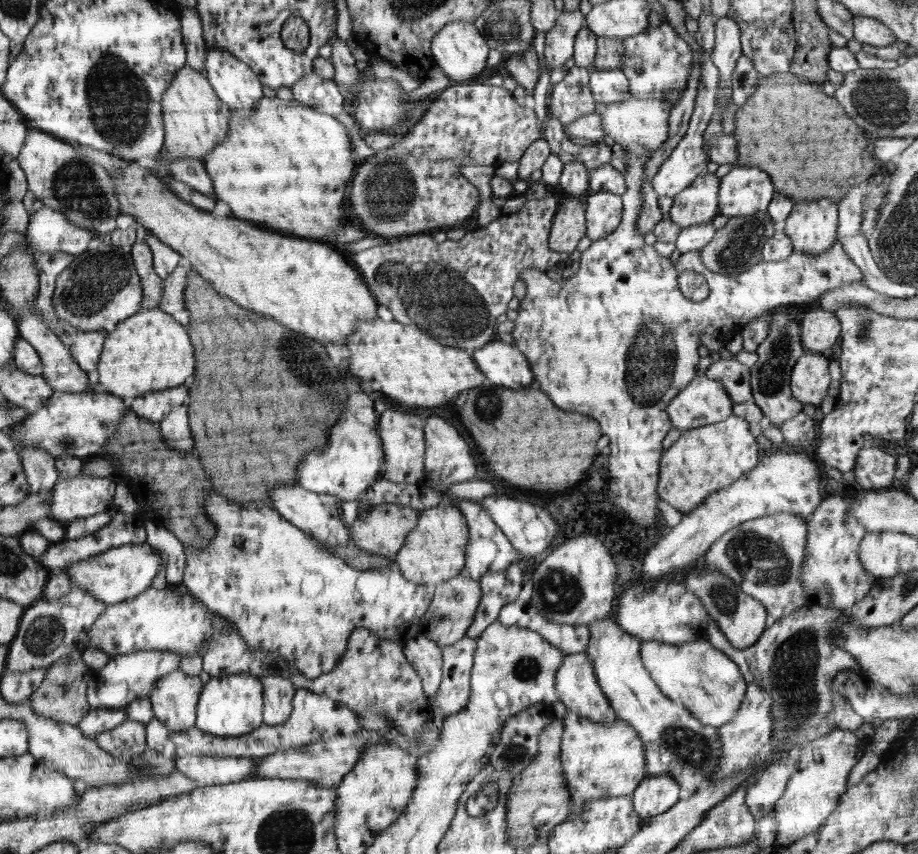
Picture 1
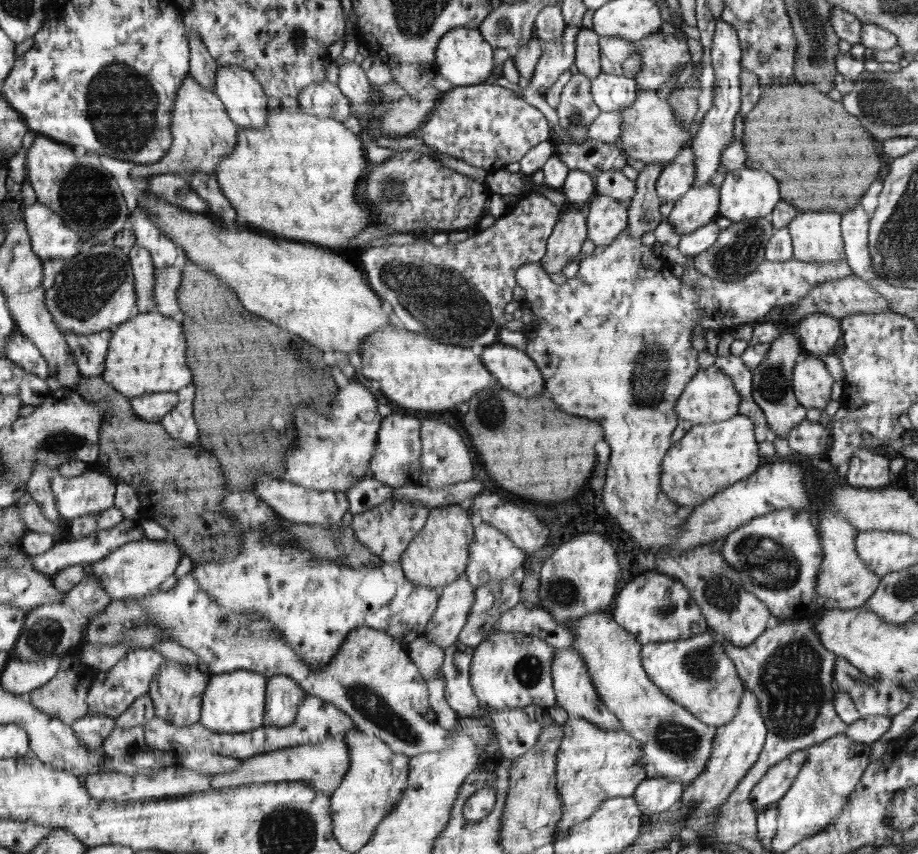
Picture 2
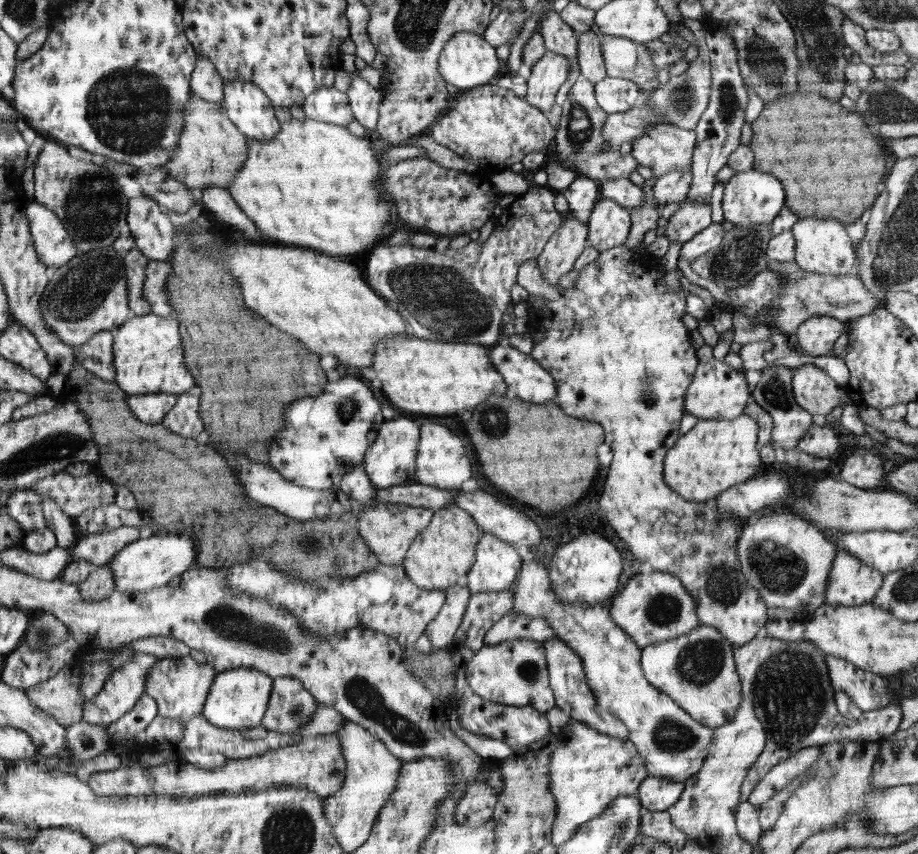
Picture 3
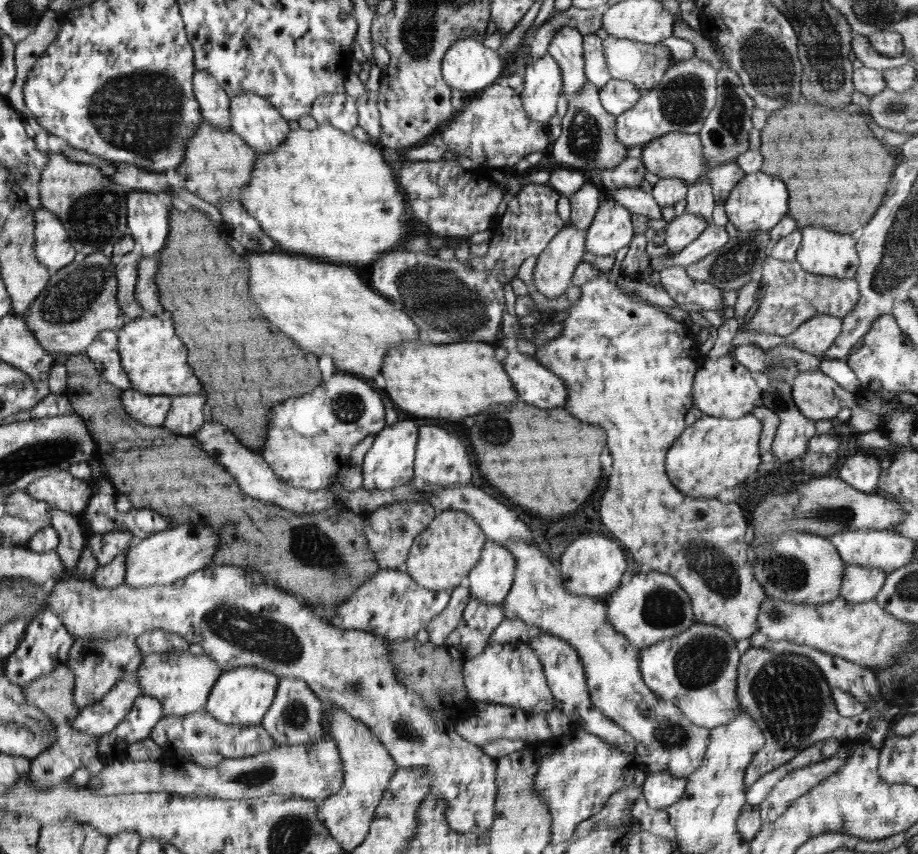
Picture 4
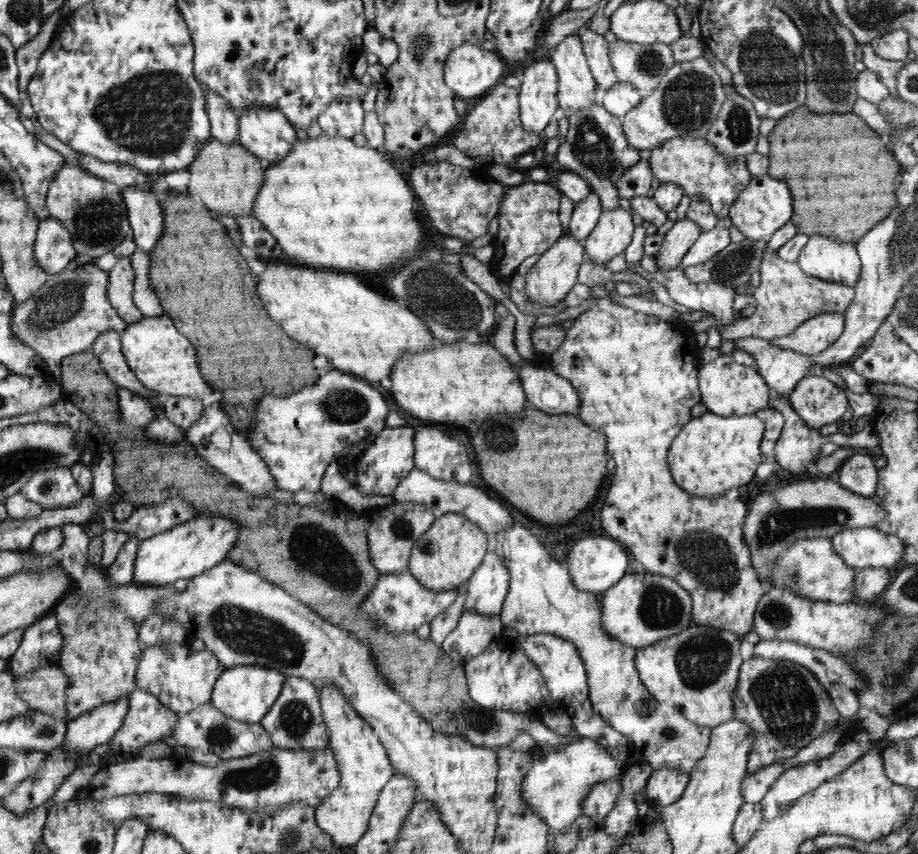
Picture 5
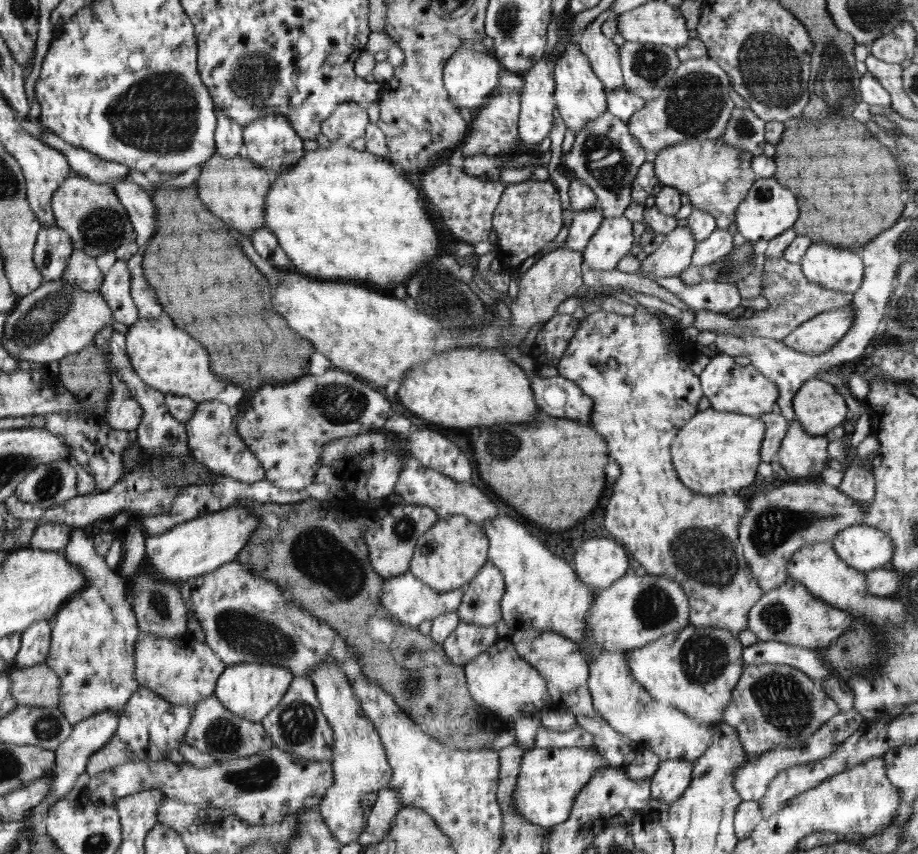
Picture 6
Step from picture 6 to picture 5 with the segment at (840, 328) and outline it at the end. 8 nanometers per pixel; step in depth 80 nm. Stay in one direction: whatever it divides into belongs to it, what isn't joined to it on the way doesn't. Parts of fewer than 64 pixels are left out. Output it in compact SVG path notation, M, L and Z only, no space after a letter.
M837 312L817 314L789 335L771 338L771 344L804 355L825 351L843 333L845 318Z

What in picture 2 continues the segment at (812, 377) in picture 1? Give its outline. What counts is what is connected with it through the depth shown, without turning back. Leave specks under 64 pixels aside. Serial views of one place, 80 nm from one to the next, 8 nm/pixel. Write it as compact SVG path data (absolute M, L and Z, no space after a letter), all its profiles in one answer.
M805 354L793 368L792 388L796 400L805 409L824 411L832 399L834 384L833 376L819 356Z

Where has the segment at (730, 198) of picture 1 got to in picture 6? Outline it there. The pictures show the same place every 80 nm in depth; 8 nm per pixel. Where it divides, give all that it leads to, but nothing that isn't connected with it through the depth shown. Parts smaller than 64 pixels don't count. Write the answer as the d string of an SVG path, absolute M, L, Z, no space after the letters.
M774 177L760 178L755 180L748 191L746 198L738 204L736 208L737 230L750 242L760 242L760 240L772 240L788 228L793 228L793 224L798 220L798 202L794 194L784 188Z

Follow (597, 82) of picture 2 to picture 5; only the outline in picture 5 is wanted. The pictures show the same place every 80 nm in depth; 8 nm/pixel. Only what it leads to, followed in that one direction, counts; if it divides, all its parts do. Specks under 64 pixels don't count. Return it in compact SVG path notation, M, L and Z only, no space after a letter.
M619 81L601 93L600 104L614 116L622 119L641 101L641 94L632 84Z

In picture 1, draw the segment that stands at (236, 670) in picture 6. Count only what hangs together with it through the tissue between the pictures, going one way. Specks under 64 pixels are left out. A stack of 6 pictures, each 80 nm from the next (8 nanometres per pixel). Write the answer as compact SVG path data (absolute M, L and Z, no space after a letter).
M248 672L226 676L212 676L203 686L195 726L214 736L248 735L263 725L263 683L260 677Z

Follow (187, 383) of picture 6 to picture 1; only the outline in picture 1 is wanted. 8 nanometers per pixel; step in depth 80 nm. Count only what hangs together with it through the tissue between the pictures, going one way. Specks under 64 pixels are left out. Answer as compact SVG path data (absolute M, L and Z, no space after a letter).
M142 309L130 319L119 323L114 331L107 333L102 355L96 370L97 379L106 393L119 396L127 401L146 395L147 392L163 391L184 385L186 378L194 370L194 354L192 344L184 328L162 309Z

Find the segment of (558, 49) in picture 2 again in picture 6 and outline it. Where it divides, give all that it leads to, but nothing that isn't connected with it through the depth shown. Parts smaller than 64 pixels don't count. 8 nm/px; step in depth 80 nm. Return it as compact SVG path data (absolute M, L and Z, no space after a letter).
M538 61L523 73L523 90L518 132L525 149L540 144L548 136L554 120L555 82L549 64Z

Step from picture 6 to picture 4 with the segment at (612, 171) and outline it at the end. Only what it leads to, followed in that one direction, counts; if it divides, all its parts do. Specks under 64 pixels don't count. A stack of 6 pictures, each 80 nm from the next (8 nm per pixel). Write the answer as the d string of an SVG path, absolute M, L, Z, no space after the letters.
M591 83L582 85L577 95L572 97L567 105L566 114L561 118L561 134L548 152L558 163L580 170L588 177L588 181L599 181L597 176L599 168L610 170L627 157L627 147L615 137L616 117L606 112L599 99L598 87Z

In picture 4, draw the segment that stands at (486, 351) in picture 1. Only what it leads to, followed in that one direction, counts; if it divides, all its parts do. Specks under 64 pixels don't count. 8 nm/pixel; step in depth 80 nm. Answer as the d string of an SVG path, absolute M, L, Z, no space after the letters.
M505 309L501 323L501 342L506 349L506 356L503 358L503 369L508 373L512 384L517 392L517 398L524 403L534 404L534 407L542 409L553 409L564 407L567 403L567 388L563 380L552 371L541 365L534 357L520 353L516 347L517 334L519 330L518 317L510 315Z

